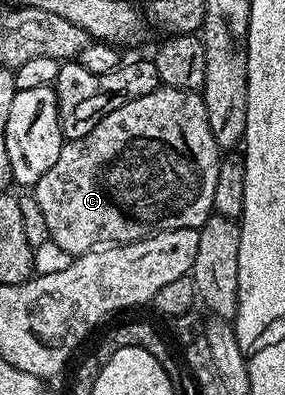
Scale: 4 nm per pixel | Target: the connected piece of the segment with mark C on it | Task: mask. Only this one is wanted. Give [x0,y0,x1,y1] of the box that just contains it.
[31,87,222,255]

